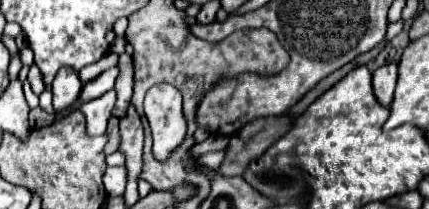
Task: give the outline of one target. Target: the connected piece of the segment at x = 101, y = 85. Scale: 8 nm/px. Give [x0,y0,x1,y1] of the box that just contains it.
[76,67,118,105]

